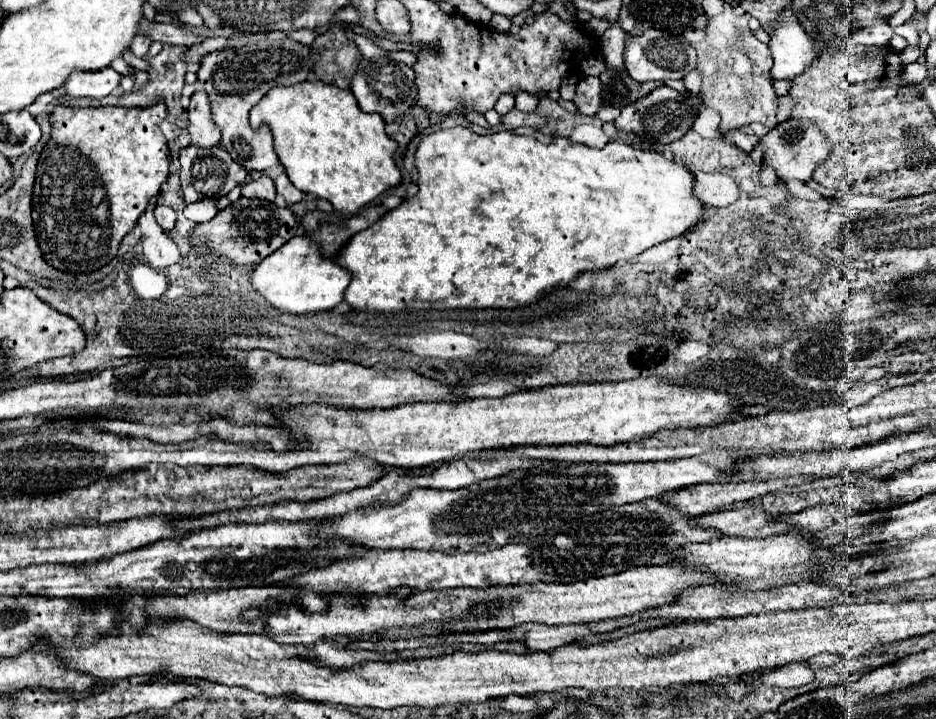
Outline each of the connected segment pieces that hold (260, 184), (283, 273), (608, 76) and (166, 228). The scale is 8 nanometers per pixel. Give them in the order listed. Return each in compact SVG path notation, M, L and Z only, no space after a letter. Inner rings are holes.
M261 176L259 180L251 180L241 188L241 196L245 198L261 198L261 200L275 200L275 184L269 176Z
M305 234L291 238L285 246L273 252L267 260L257 264L251 284L257 292L263 294L281 312L291 314L309 314L333 310L343 302L343 292L351 284L351 272L339 266L335 260L325 258L319 250L319 244Z
M609 66L599 76L599 80L603 84L603 90L601 90L603 104L605 106L617 106L617 108L627 106L627 98L629 98L629 102L635 102L635 100L647 96L657 86L663 86L663 82L639 84L625 70L613 70Z
M157 206L155 208L155 218L157 218L157 224L163 228L163 232L171 232L173 226L175 226L175 212L167 206Z

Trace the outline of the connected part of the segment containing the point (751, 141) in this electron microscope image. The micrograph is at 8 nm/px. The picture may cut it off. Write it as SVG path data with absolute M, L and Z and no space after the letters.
M741 126L737 130L723 132L723 138L725 138L725 142L735 144L737 148L741 148L745 152L751 152L755 148L755 144L757 144L757 136L751 132L749 126Z

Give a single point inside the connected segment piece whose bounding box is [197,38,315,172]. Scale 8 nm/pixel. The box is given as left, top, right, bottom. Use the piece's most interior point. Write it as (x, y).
(234, 79)

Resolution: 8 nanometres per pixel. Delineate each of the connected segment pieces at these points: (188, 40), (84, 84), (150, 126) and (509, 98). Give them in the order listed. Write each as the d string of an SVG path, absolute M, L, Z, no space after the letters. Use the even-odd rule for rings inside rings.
M143 20L139 26L141 34L147 34L151 40L159 40L163 44L173 44L173 46L193 46L203 42L203 36L195 36L189 28L183 28L179 24L157 24Z
M105 68L99 72L73 72L65 82L65 90L75 98L103 98L109 96L119 86L121 76L113 68Z
M157 102L151 108L69 108L55 106L49 116L51 138L45 144L33 186L31 218L41 254L49 266L69 274L91 274L109 264L121 240L135 228L139 216L159 194L161 184L169 176L167 140L161 132L161 122L167 118L167 108Z
M501 94L499 100L497 100L497 104L495 104L495 110L497 110L499 114L507 114L509 110L513 110L513 106L515 106L513 94Z

